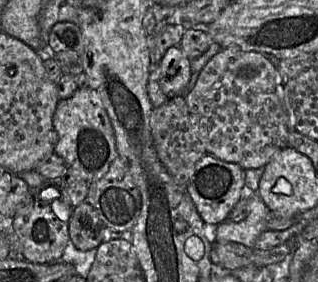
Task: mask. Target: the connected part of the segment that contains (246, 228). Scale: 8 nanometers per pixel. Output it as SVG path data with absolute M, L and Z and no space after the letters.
M244 186L242 198L247 198L248 216L238 222L224 222L216 225L204 223L205 236L212 244L215 241L230 241L254 248L260 235L267 231L268 214L270 210L257 193Z

